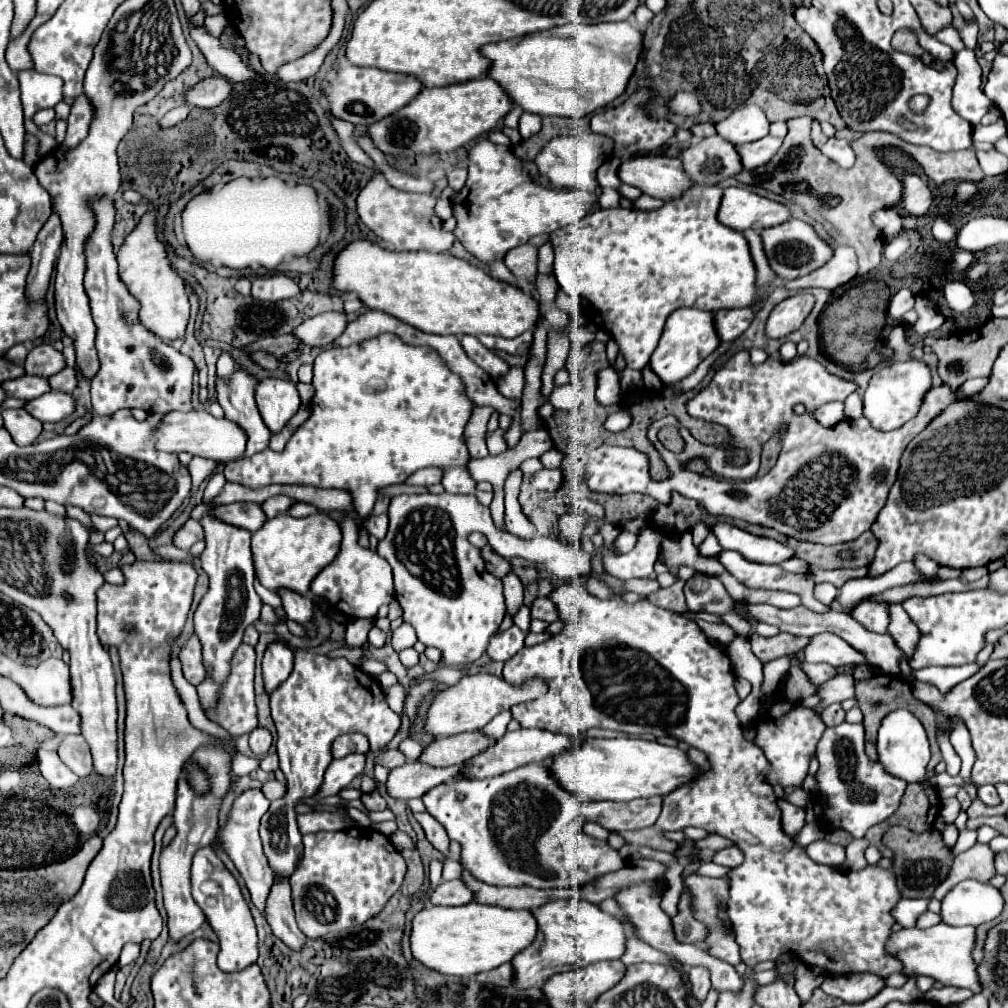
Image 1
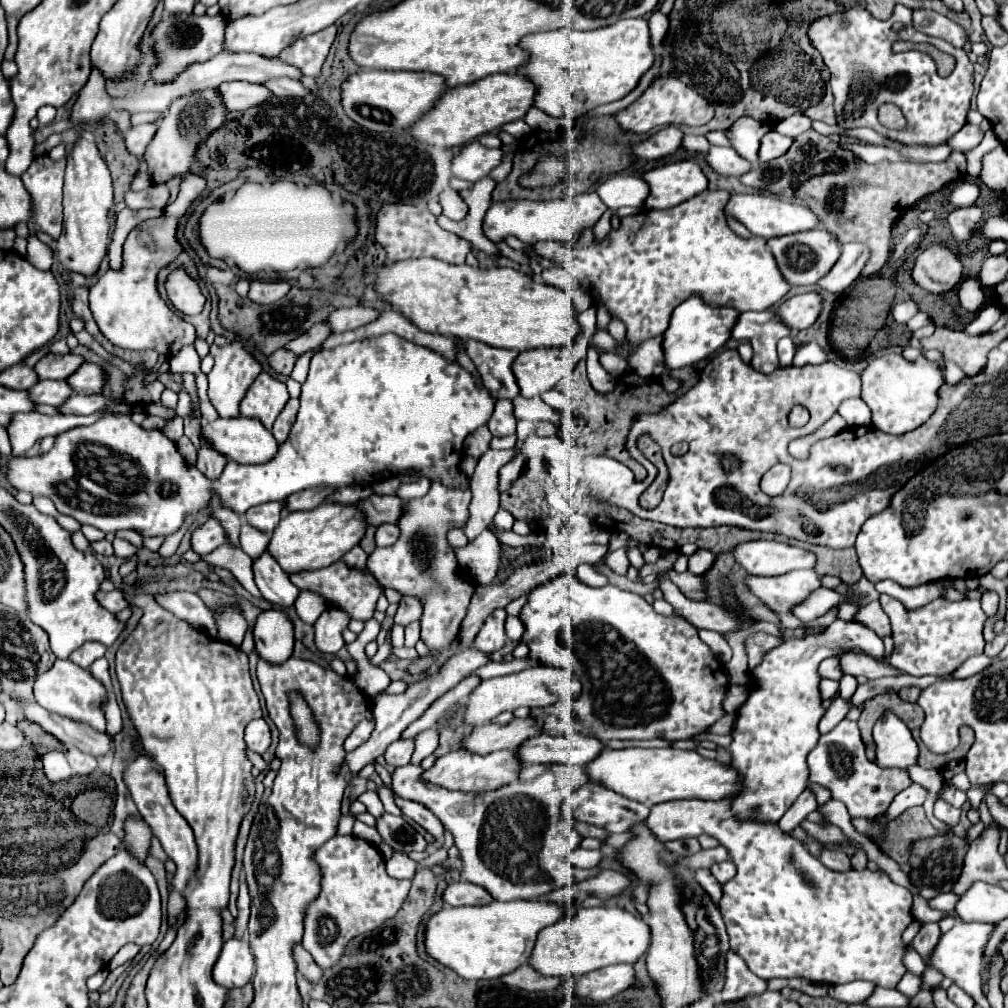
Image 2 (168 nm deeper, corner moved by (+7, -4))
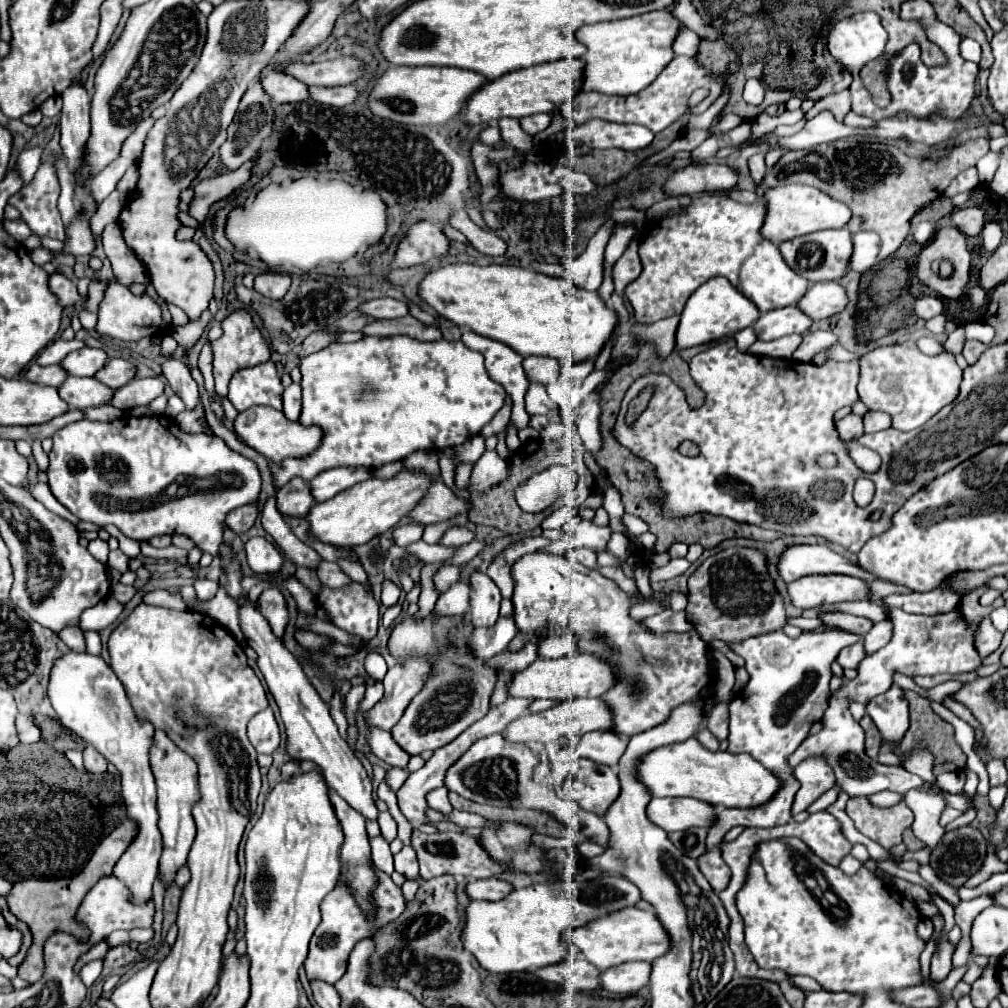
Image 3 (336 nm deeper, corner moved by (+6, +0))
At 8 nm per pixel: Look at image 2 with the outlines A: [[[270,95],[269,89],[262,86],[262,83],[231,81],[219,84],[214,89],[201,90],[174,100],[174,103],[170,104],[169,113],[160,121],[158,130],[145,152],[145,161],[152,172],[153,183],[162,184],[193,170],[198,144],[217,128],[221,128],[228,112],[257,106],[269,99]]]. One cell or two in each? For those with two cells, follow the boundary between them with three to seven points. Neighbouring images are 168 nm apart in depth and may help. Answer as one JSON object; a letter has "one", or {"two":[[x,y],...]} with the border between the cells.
{"A":{"two":[[212,89],[220,96],[221,103],[228,111]]}}

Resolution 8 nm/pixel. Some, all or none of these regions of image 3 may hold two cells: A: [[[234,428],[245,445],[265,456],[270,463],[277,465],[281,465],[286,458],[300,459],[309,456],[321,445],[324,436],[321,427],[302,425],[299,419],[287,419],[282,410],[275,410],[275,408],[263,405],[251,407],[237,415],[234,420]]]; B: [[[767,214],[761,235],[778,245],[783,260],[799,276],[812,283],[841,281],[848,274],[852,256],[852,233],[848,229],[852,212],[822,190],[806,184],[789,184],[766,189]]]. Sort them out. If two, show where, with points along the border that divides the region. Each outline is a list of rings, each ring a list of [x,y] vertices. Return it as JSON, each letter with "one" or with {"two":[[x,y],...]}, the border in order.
{"A":"one","B":{"two":[[847,227],[812,231],[804,235],[798,235],[793,239],[786,239],[777,244]]}}

